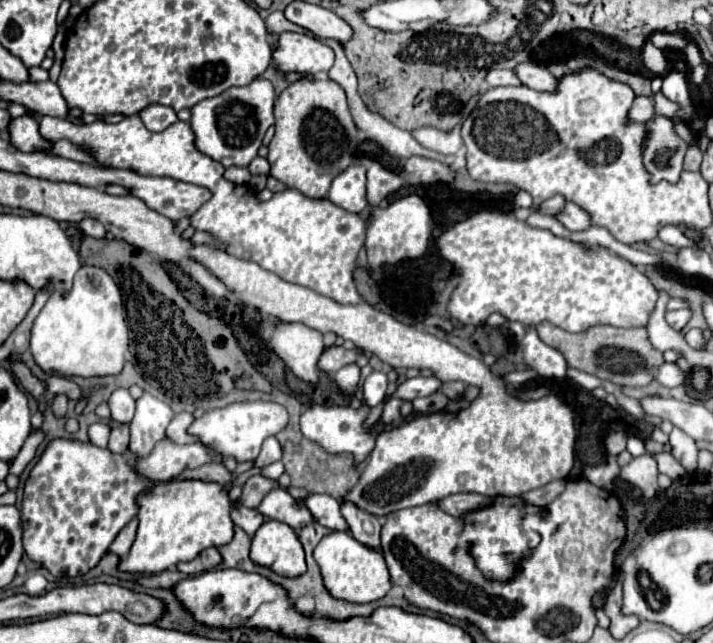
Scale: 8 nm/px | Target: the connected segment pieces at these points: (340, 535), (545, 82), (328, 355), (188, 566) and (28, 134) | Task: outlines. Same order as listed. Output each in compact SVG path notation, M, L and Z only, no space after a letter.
M331 531L329 535L325 535L315 547L315 561L321 567L327 591L335 599L349 603L371 603L385 597L391 589L391 577L383 555L357 543L357 539L353 539L353 535L347 531Z
M533 61L517 63L517 67L513 71L523 85L527 85L531 89L537 89L537 91L551 91L553 83L557 81L545 67L537 65Z
M329 347L323 351L321 359L319 359L319 369L325 371L325 373L335 373L339 371L341 367L349 365L349 363L355 363L359 359L363 351L359 349L353 349L353 351L347 351L345 347Z
M209 548L201 552L197 559L189 561L189 563L179 563L177 569L185 575L199 575L203 571L209 571L210 569L219 565L222 561L222 557L219 551L215 548Z
M29 115L13 119L13 123L9 125L9 131L11 131L11 143L19 151L31 153L31 151L49 151L49 149L53 149L53 141L45 139L39 133L37 119L33 119Z

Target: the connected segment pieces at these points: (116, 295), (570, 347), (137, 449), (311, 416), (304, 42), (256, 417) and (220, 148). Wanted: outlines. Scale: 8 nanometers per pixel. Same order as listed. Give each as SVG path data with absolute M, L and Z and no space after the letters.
M83 265L73 281L71 291L63 297L61 285L55 287L53 295L37 315L33 329L31 329L31 353L35 363L47 375L61 375L61 377L109 377L119 375L125 365L125 351L129 347L129 327L125 323L125 309L119 287L109 279L107 271L101 267Z
M549 321L539 323L535 329L543 343L557 347L557 351L561 351L565 355L569 367L585 371L585 373L593 373L599 379L613 381L615 385L621 385L621 387L649 385L655 379L659 365L665 363L663 353L651 345L647 331L643 331L643 329L621 329L621 327L613 327L613 325L593 325L581 333L569 333L569 331L563 331L563 329L551 325Z
M143 393L141 399L137 399L135 417L129 423L131 427L131 441L129 451L137 459L145 459L153 447L165 439L165 429L173 419L173 411L167 403L155 399L149 393Z
M313 405L309 411L301 415L301 431L307 439L319 443L329 453L353 453L355 461L365 461L375 445L375 439L369 431L363 429L363 419L369 413L369 407L353 409L353 407L323 407Z
M281 33L279 47L273 51L273 63L281 73L327 73L333 65L333 51L323 41L303 33Z
M253 401L253 403L233 403L223 409L207 411L201 419L195 419L189 433L197 435L199 441L215 451L219 451L223 457L235 457L239 463L257 459L261 443L279 433L287 425L287 411L279 403L271 401Z
M257 77L253 83L245 87L231 87L223 91L221 95L209 97L199 101L195 107L191 107L191 127L195 131L195 143L197 149L211 159L219 161L223 167L247 167L261 147L265 131L273 125L273 103L275 93L273 85Z

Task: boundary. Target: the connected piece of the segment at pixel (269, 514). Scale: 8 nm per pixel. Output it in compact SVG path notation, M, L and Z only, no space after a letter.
M273 489L271 493L267 493L257 511L263 513L267 519L277 519L287 523L293 529L311 525L315 521L311 511L303 503L293 499L285 489Z

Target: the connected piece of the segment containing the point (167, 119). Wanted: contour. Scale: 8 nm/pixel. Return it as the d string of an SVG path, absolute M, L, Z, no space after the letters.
M151 103L149 107L141 109L139 117L143 119L143 123L149 131L163 131L165 127L179 121L177 113L171 107L165 107L165 105L159 105L159 103Z

